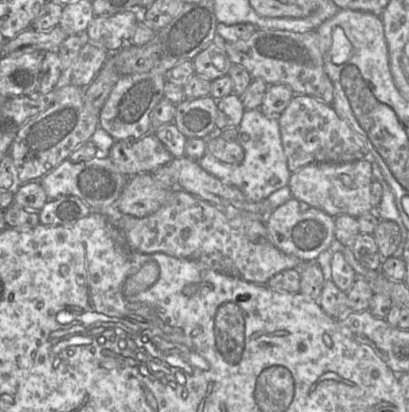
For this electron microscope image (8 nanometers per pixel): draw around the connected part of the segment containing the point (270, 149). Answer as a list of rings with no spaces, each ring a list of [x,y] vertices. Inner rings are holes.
[[[260,109],[245,110],[238,126],[237,142],[244,150],[244,159],[240,164],[223,163],[207,151],[199,160],[200,166],[221,181],[239,188],[253,202],[262,201],[288,185],[291,172],[282,146],[277,116],[267,116]]]

